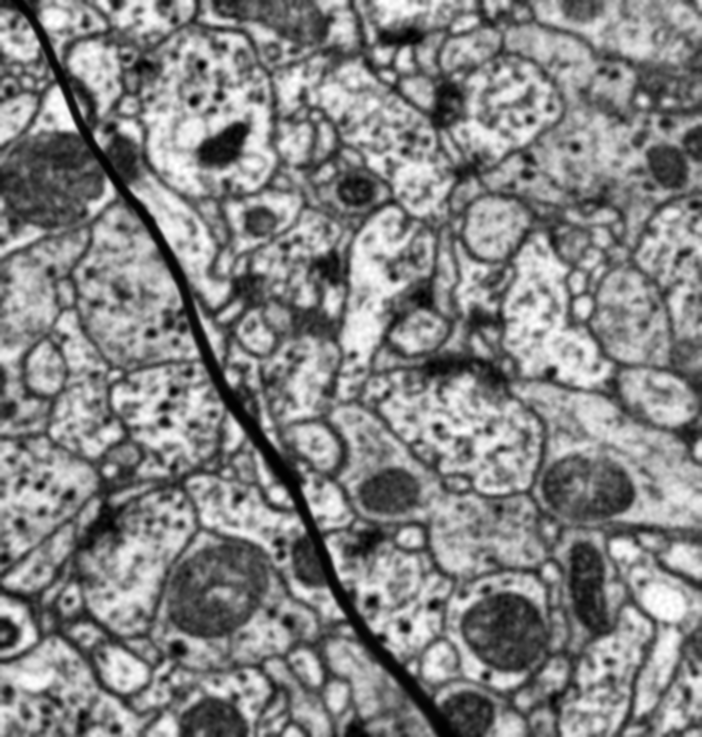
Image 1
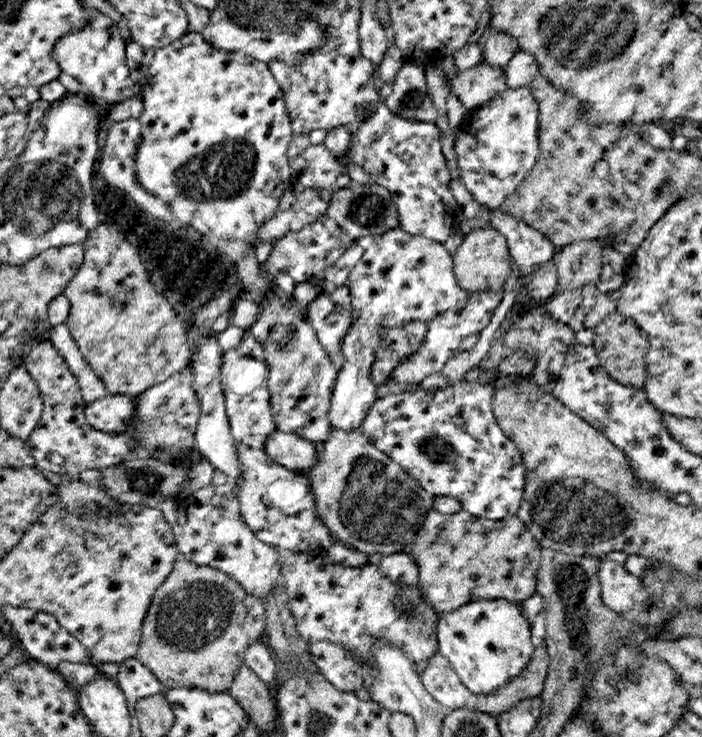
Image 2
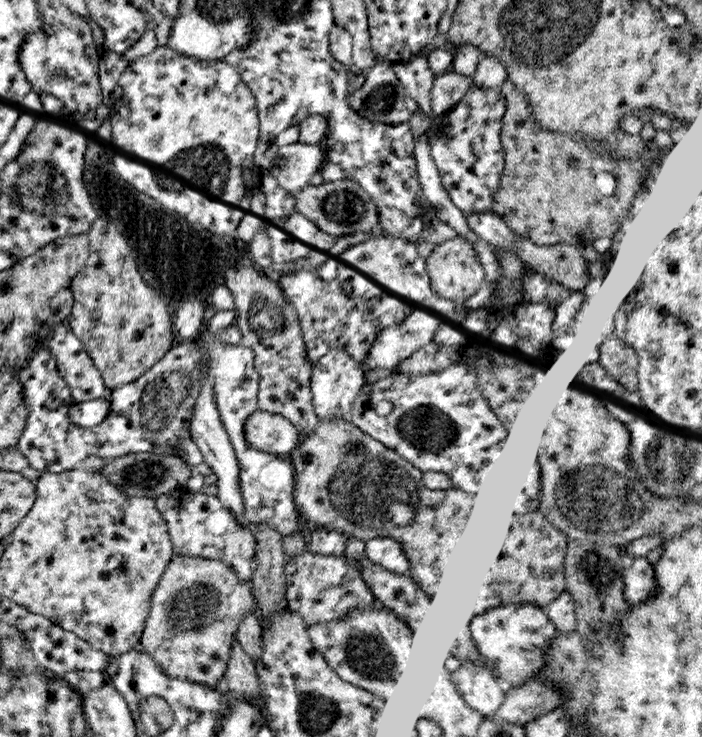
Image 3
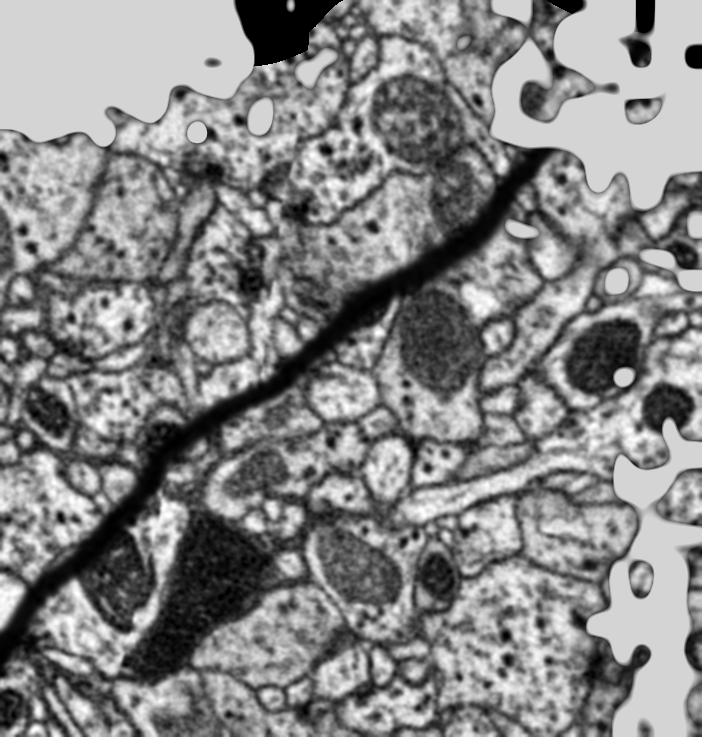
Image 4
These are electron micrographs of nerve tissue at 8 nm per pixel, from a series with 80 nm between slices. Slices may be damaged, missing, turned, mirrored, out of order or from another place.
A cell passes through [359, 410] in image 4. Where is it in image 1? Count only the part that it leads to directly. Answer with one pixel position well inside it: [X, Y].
[391, 258]

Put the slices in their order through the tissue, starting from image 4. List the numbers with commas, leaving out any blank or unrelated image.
4, 3, 2, 1

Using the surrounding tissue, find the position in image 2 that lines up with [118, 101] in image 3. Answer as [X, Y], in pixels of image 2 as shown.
[146, 90]

